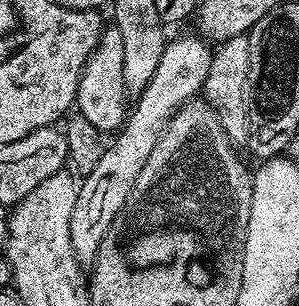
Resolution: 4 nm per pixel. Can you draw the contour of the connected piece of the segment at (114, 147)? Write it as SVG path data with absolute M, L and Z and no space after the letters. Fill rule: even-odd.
M198 34L179 35L170 40L161 53L161 62L149 85L134 100L125 122L119 128L115 139L104 146L101 161L93 168L93 173L82 176L79 183L77 205L73 205L73 217L69 217L69 241L73 241L75 256L80 265L90 265L97 257L97 249L101 249L101 241L105 233L109 233L109 225L121 213L129 193L133 193L133 185L145 169L145 161L149 161L149 153L153 153L153 145L165 133L169 121L182 109L190 99L196 98L205 85L205 77L209 77L212 48L208 40Z

